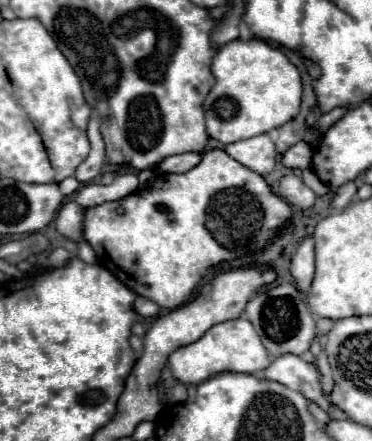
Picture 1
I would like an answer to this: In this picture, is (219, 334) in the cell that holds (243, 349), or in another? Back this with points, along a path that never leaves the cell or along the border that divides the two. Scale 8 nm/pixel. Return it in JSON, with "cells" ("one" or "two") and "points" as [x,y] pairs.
{"cells":"one","points":[[231,343]]}

